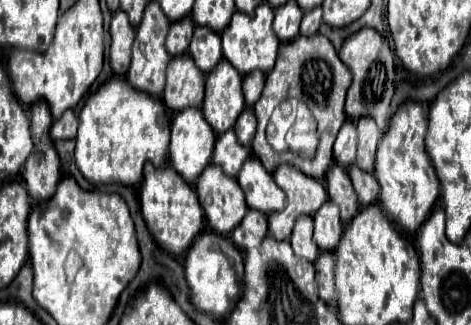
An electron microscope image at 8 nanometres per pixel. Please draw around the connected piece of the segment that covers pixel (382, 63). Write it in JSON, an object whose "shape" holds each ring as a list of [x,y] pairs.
{"shape":[[[363,28],[357,34],[351,34],[339,52],[339,58],[343,64],[349,66],[353,74],[353,82],[347,90],[347,104],[345,112],[347,118],[357,120],[359,116],[371,116],[381,132],[387,132],[389,118],[391,118],[391,98],[395,92],[393,78],[395,78],[395,62],[393,62],[393,52],[389,44],[375,32],[373,28]]]}

